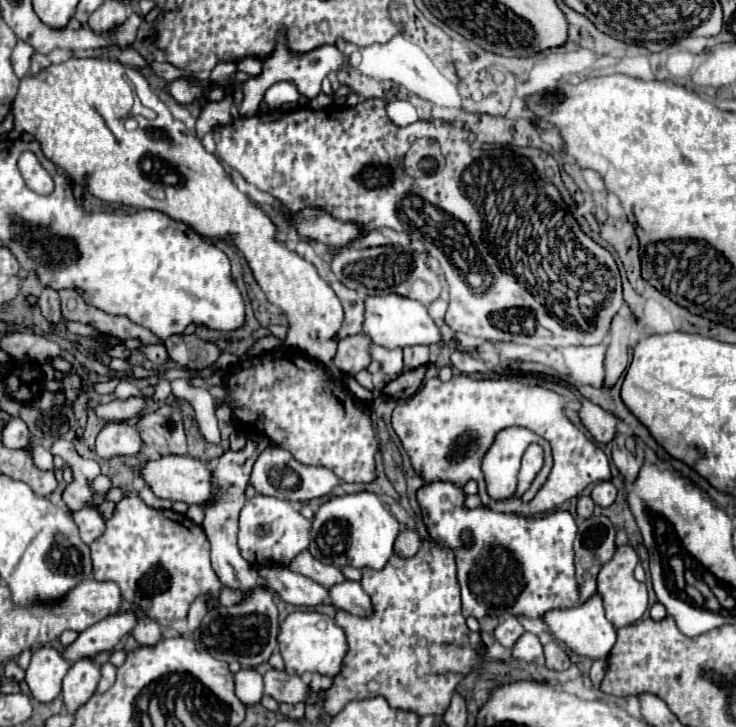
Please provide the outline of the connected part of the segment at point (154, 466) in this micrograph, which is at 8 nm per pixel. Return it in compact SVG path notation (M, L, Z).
M162 456L158 460L148 460L142 466L134 468L142 480L148 484L148 488L152 488L152 492L158 498L164 500L180 500L190 504L200 504L204 506L210 496L212 496L212 484L210 484L210 468L206 464L202 464L200 460L194 460L190 456Z

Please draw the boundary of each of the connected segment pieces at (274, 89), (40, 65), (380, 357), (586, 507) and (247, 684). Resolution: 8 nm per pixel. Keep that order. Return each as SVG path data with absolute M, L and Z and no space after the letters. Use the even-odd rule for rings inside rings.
M276 82L264 94L264 102L268 104L268 108L278 108L284 102L298 102L298 100L300 92L296 92L296 86L292 82Z
M38 52L32 54L32 60L30 60L30 74L32 76L36 76L40 70L44 70L48 66L50 66L50 60L44 54L38 54Z
M374 346L370 348L370 354L372 354L372 360L378 360L382 364L382 372L388 374L388 376L398 376L402 370L404 370L404 364L402 364L402 350L396 348L396 350L386 350L382 346Z
M580 496L578 506L576 506L578 516L580 518L590 518L592 516L592 510L594 510L594 500L590 496Z
M244 668L238 674L234 674L236 682L236 696L246 706L258 704L262 698L262 676L254 668Z

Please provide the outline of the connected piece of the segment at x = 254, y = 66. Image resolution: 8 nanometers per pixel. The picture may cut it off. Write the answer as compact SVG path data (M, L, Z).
M246 56L244 60L238 60L236 66L238 66L238 70L244 70L244 72L248 72L248 74L252 74L252 76L254 76L256 72L260 72L260 68L262 68L260 60L258 60L258 58L252 58L252 56Z

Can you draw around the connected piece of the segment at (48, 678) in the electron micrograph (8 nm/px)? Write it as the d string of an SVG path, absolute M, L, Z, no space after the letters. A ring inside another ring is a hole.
M42 646L32 654L30 666L26 670L26 684L38 702L54 700L62 690L62 678L66 676L70 662L52 648Z

